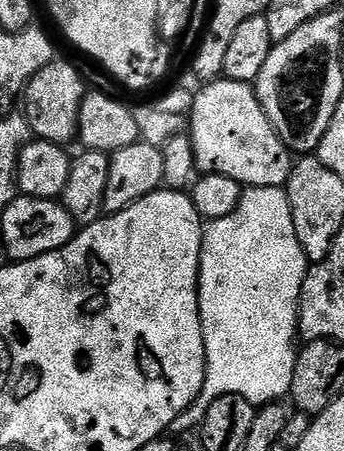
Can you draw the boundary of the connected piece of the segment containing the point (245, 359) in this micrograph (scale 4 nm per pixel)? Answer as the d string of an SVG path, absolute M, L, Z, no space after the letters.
M246 188L240 198L240 206L236 206L236 210L232 210L232 214L228 214L228 218L212 220L205 225L202 234L202 261L198 267L198 305L200 306L200 322L202 323L204 350L206 351L206 377L202 393L198 395L192 406L188 406L188 410L184 410L184 414L180 414L180 418L176 418L176 422L172 422L169 429L171 433L190 432L193 428L195 431L204 422L204 414L208 414L208 406L212 406L212 402L216 402L216 398L224 398L224 394L240 394L240 398L248 398L248 402L252 402L256 406L272 404L289 397L292 374L298 357L298 348L296 343L294 344L294 340L299 339L298 303L307 267L308 261L300 246L300 238L296 238L296 226L292 222L292 206L288 202L285 188Z

